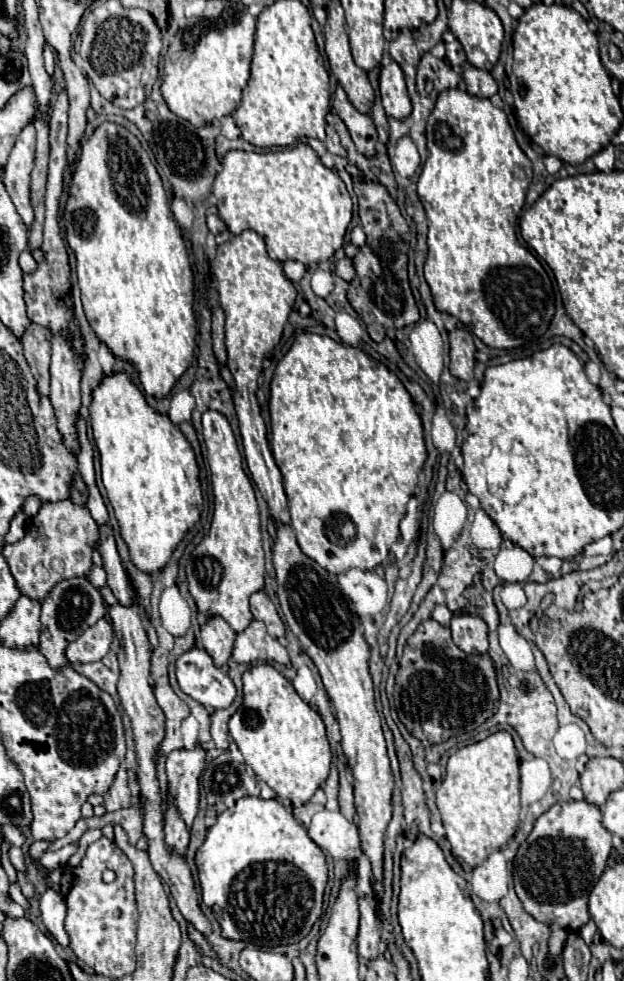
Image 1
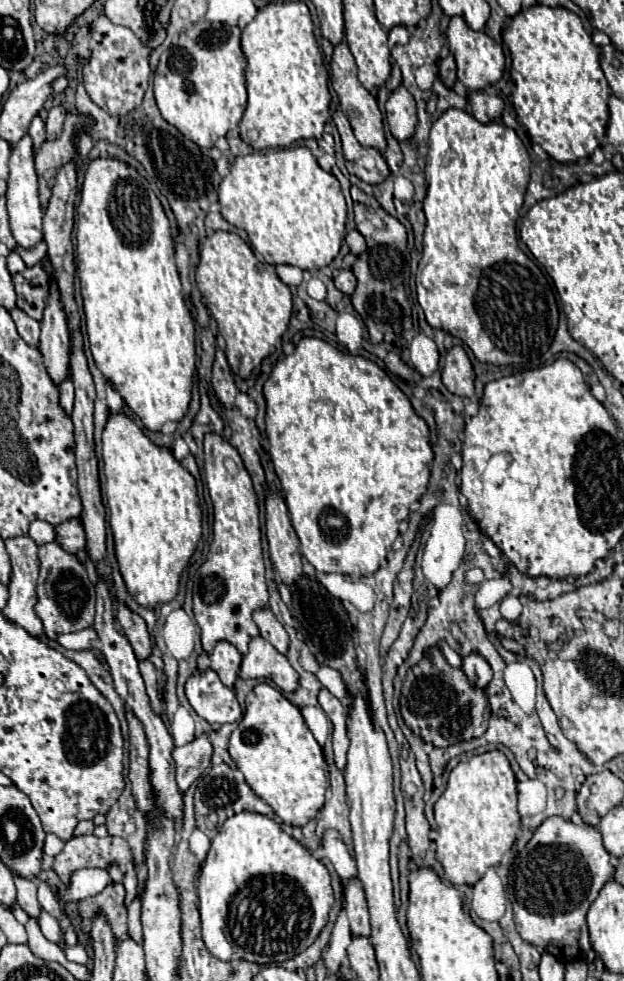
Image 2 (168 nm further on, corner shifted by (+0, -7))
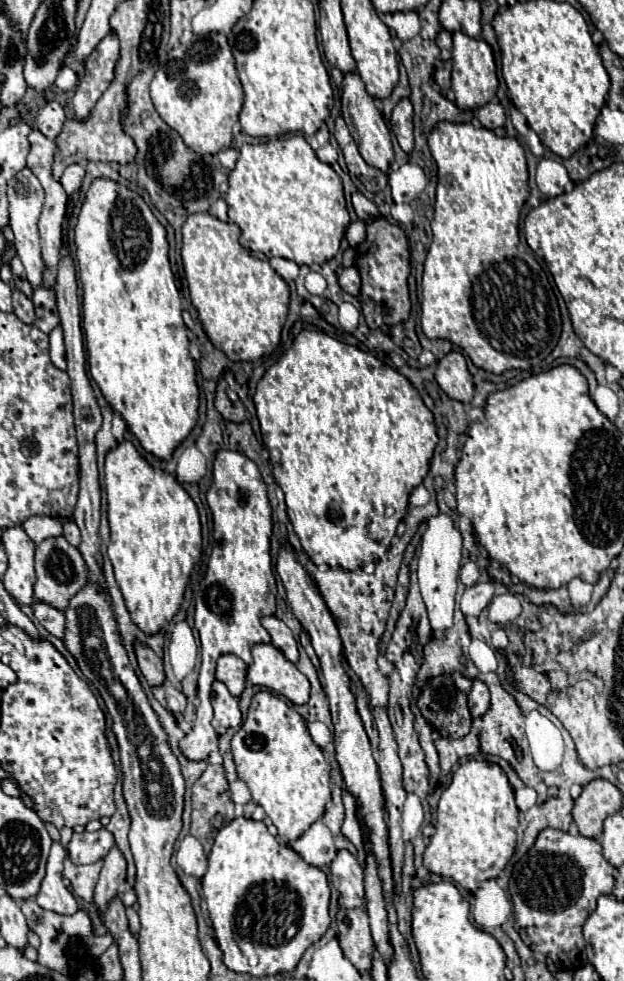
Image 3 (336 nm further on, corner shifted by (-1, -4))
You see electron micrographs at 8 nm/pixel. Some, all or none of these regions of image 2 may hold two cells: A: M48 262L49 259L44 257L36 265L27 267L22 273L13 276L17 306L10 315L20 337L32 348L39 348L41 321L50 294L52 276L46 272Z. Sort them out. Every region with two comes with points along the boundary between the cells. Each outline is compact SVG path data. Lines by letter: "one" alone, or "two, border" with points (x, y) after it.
A: two, border (16, 306), (28, 315), (40, 322)

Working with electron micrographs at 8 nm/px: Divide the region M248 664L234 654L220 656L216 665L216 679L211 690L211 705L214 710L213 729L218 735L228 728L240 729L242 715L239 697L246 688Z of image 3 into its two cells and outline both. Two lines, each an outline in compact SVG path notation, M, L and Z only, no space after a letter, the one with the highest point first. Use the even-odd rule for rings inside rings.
M224 654L217 661L216 679L227 686L231 696L239 699L246 688L247 667L248 664L234 654Z
M215 679L213 682L210 700L214 710L212 725L218 735L225 733L228 728L240 729L243 721L240 702L231 696L227 686L220 680Z

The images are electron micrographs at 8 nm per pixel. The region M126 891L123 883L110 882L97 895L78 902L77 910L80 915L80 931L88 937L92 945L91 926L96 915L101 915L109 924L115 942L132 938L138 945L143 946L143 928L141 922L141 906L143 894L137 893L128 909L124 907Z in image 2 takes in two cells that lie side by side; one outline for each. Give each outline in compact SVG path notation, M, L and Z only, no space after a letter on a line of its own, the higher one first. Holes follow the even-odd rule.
M110 882L97 895L78 902L77 910L80 915L80 931L88 937L88 944L92 945L91 926L96 915L101 915L109 924L115 942L129 938L128 912L124 907L126 891L123 883Z
M137 893L134 897L134 901L130 903L127 912L128 912L128 933L129 938L132 938L133 941L137 942L138 945L143 946L143 928L141 922L141 906L142 906L143 894Z

